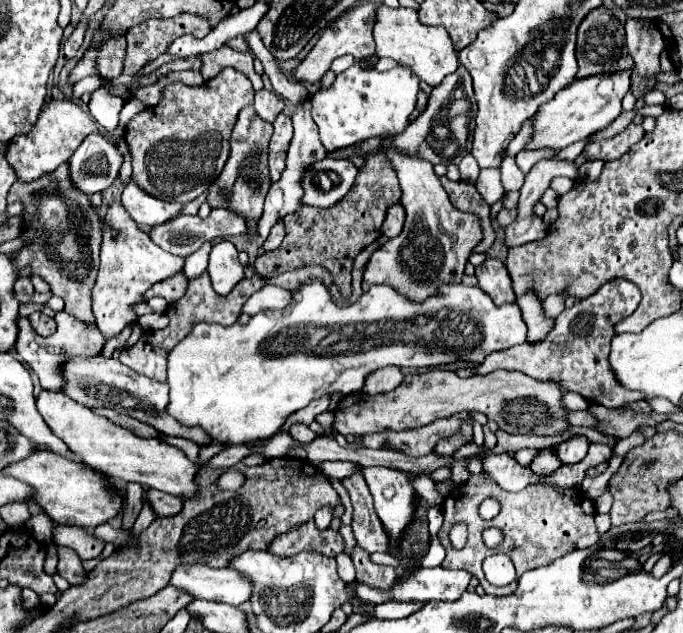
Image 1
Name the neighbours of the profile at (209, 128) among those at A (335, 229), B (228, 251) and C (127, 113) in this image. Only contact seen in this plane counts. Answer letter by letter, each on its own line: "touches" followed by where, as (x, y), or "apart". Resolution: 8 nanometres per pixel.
A: apart
B: apart
C: touches (135, 115)

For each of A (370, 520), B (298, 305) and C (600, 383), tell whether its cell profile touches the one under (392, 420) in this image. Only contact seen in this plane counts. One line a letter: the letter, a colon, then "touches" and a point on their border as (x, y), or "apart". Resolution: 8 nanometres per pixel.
A: apart
B: touches (426, 369)
C: touches (522, 373)

